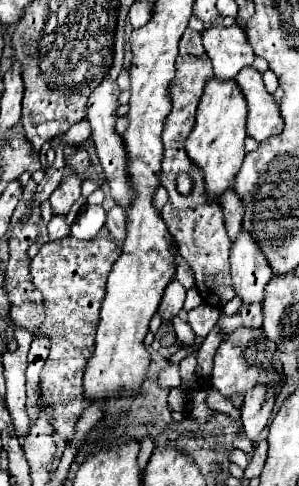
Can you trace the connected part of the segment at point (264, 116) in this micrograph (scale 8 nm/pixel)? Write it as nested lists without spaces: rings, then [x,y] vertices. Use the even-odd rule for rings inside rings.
[[[247,66],[235,76],[235,82],[241,88],[245,102],[249,106],[247,134],[257,142],[279,134],[283,130],[281,114],[277,110],[277,102],[273,100],[273,96],[265,90],[261,74],[253,66]]]

